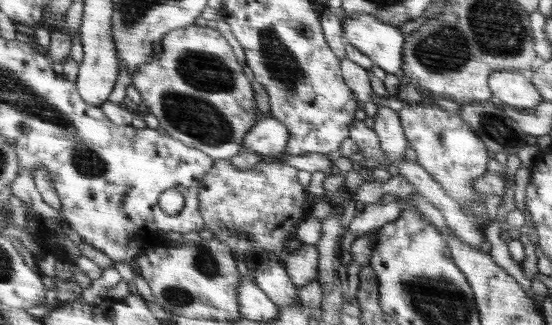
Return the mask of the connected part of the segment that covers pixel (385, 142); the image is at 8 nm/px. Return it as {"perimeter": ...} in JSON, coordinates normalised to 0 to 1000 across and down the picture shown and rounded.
{"perimeter":[[[678,311],[674,314],[683,326],[683,348],[678,360],[676,397],[685,415],[688,455],[697,465],[697,480],[701,480],[701,492],[705,492],[705,498],[708,498],[708,505],[716,511],[716,505],[730,498],[730,489],[734,489],[734,462],[741,452],[737,425],[734,422],[725,375],[723,351],[701,329],[683,323]]]}

